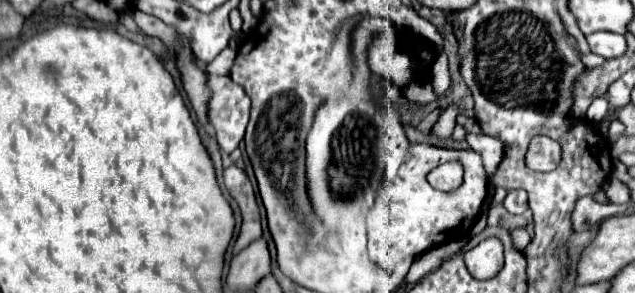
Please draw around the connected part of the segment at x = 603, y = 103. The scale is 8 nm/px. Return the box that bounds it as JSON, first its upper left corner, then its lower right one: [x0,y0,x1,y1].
[586,97,608,123]

